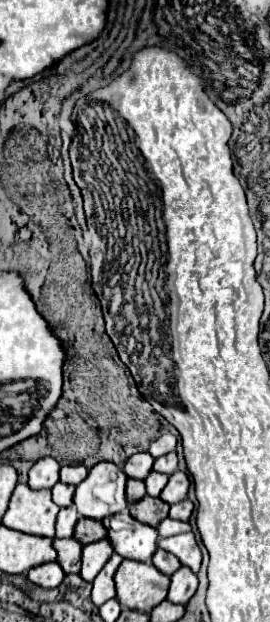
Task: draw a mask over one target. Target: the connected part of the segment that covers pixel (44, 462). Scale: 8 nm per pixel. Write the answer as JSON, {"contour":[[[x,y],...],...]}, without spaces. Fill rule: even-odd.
{"contour":[[[40,458],[28,472],[28,486],[32,490],[40,488],[52,488],[58,482],[60,464],[52,458]]]}

